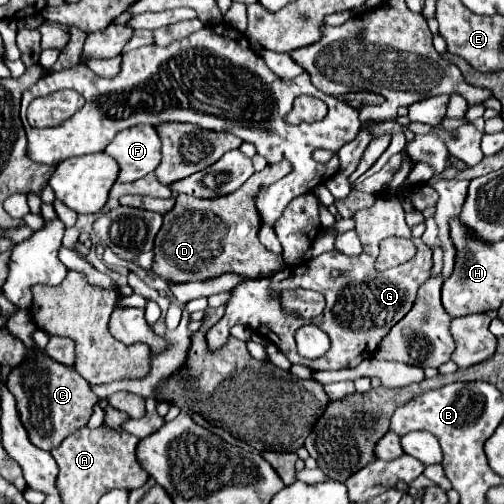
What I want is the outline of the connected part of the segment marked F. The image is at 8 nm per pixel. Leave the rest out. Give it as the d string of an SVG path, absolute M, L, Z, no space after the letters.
M151 125L123 129L105 149L119 165L119 183L131 183L151 173L161 161L161 141Z

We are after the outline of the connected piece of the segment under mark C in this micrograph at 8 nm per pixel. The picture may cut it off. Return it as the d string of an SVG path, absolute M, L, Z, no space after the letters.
M41 353L37 359L25 361L17 369L11 369L7 387L17 399L21 423L27 429L31 443L45 451L59 447L73 431L85 427L93 405L99 401L91 393L87 381L73 367L57 363L45 353Z

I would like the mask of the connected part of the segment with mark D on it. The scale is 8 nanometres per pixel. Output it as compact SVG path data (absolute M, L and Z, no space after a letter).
M289 163L267 165L263 171L253 173L237 191L217 199L179 195L175 207L165 215L163 227L155 237L155 265L151 269L173 283L203 281L223 273L239 273L257 279L279 271L285 265L281 255L271 255L257 239L261 219L255 207L255 195L259 189L269 187L287 175L289 169Z

